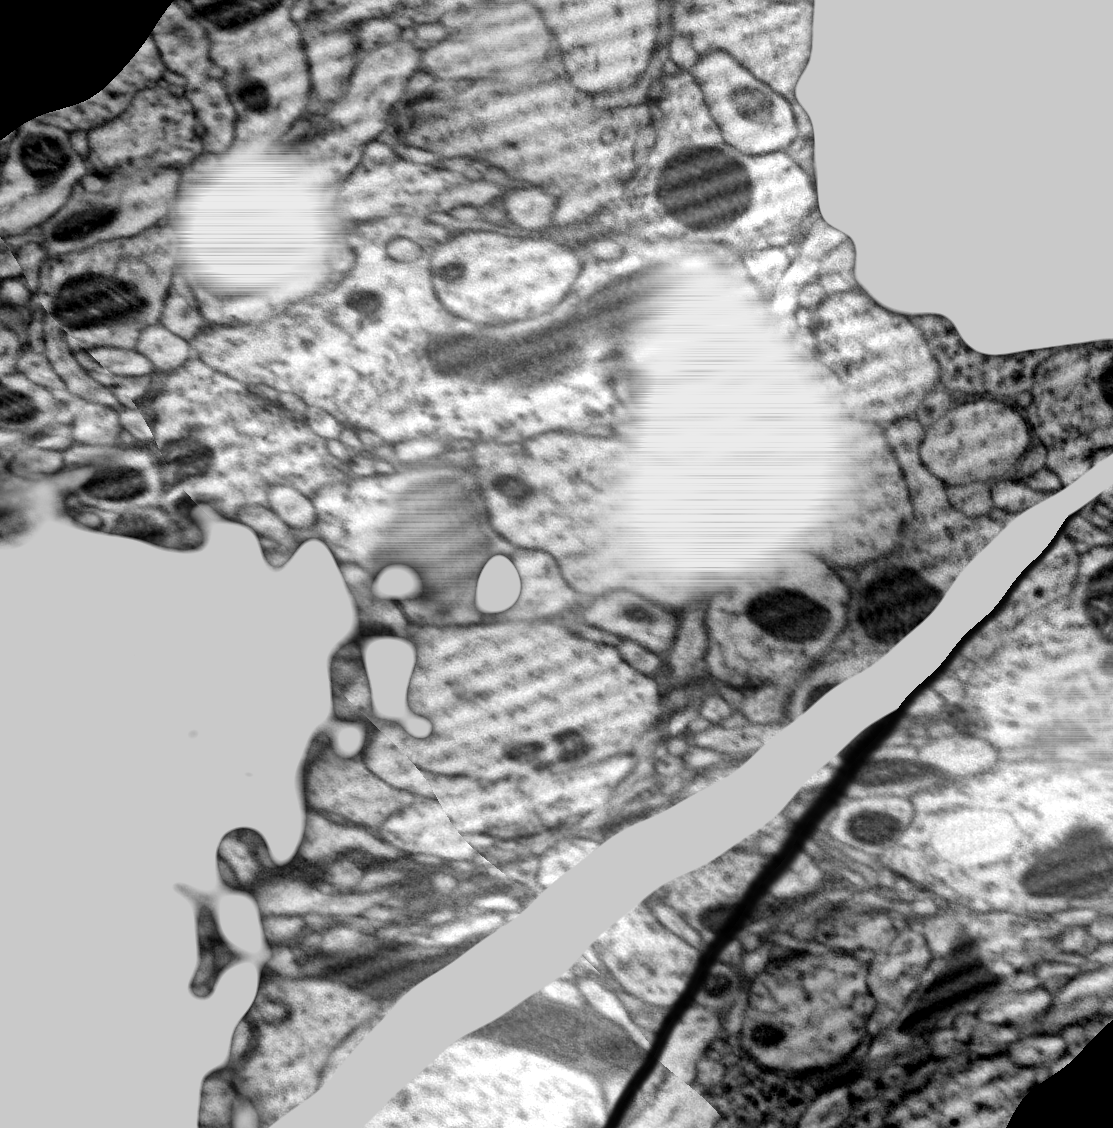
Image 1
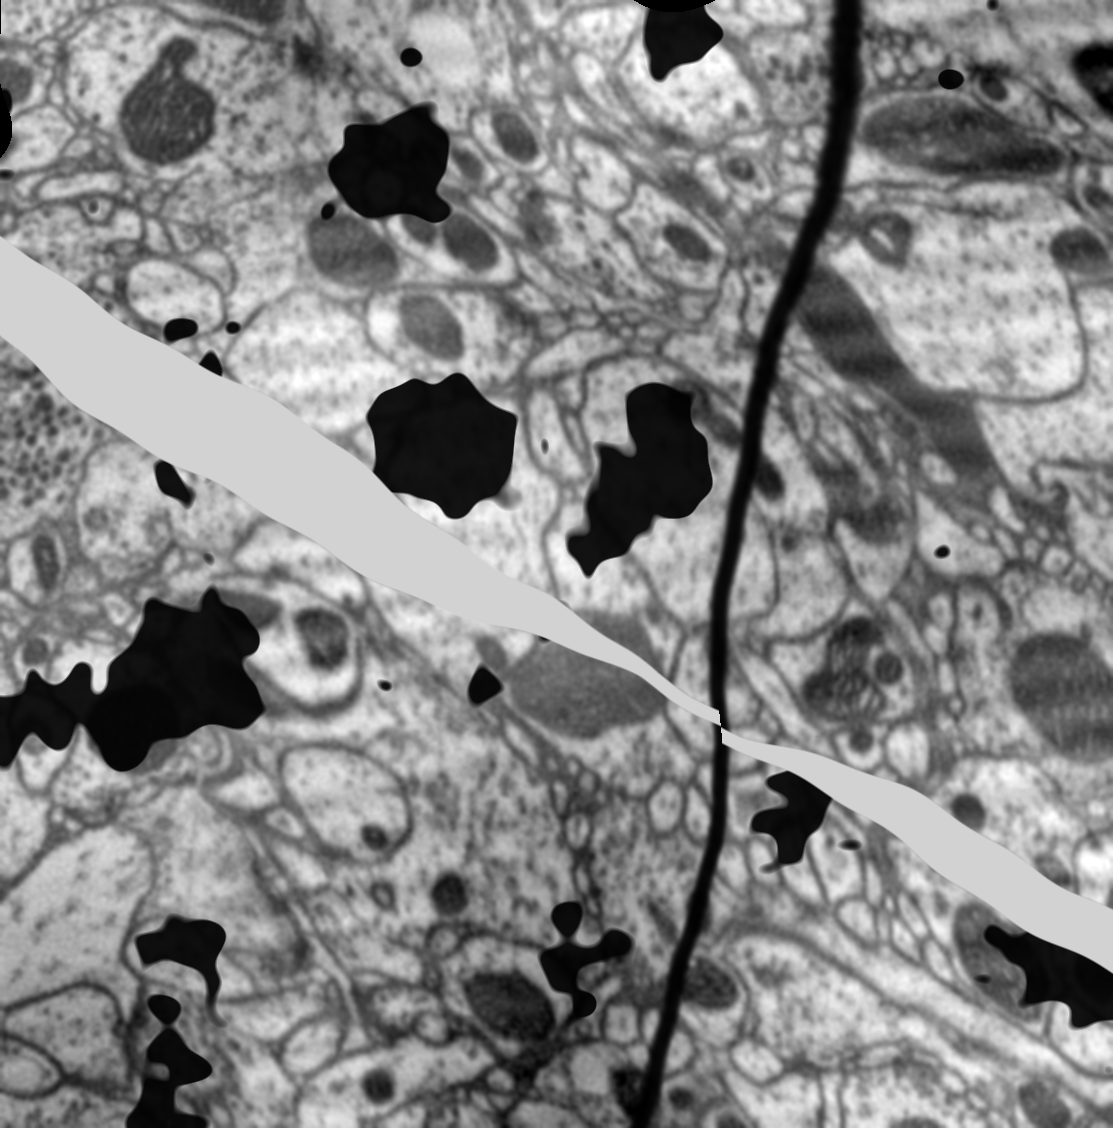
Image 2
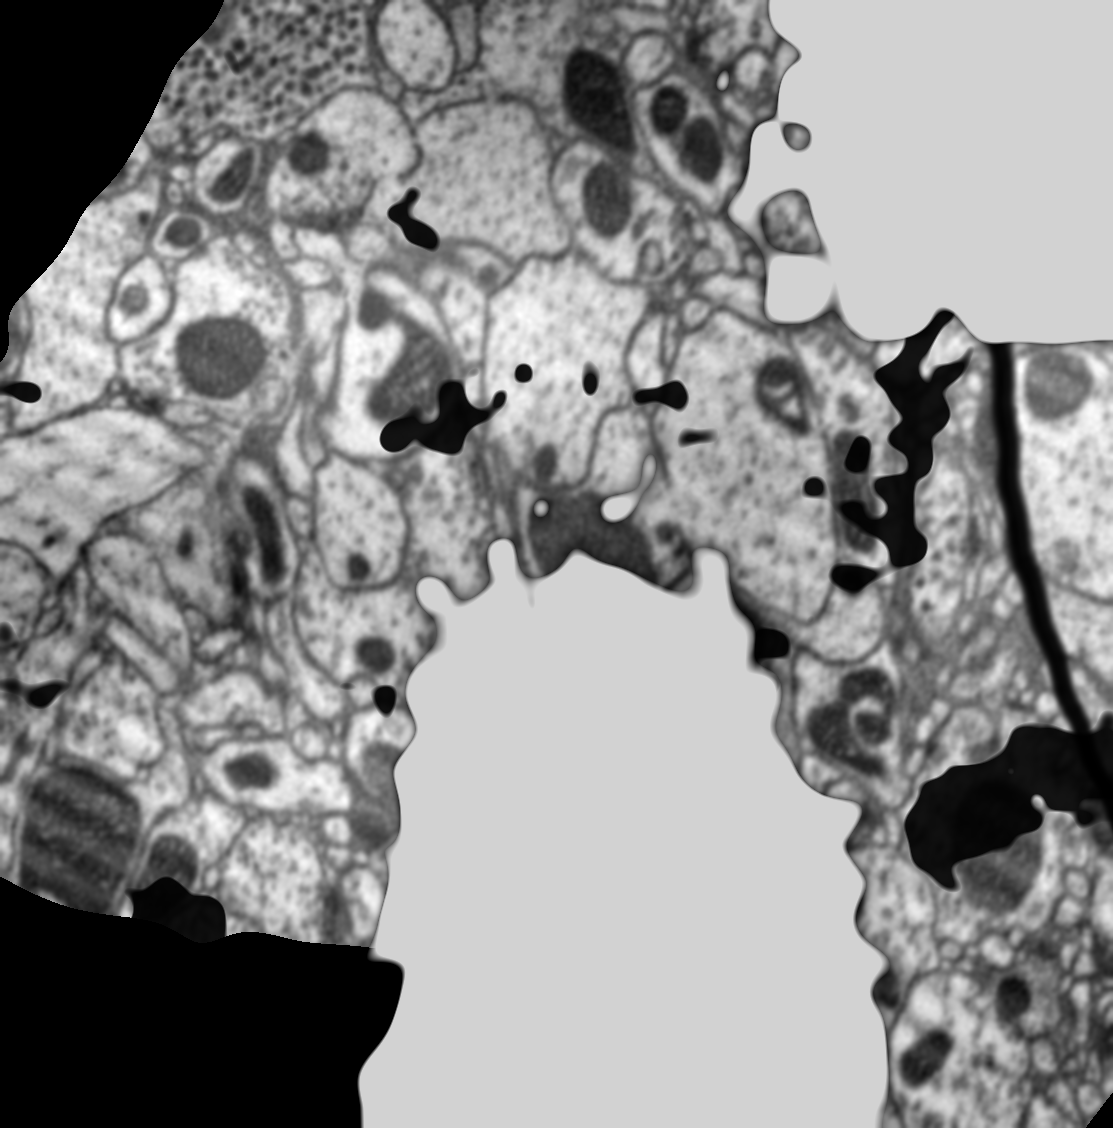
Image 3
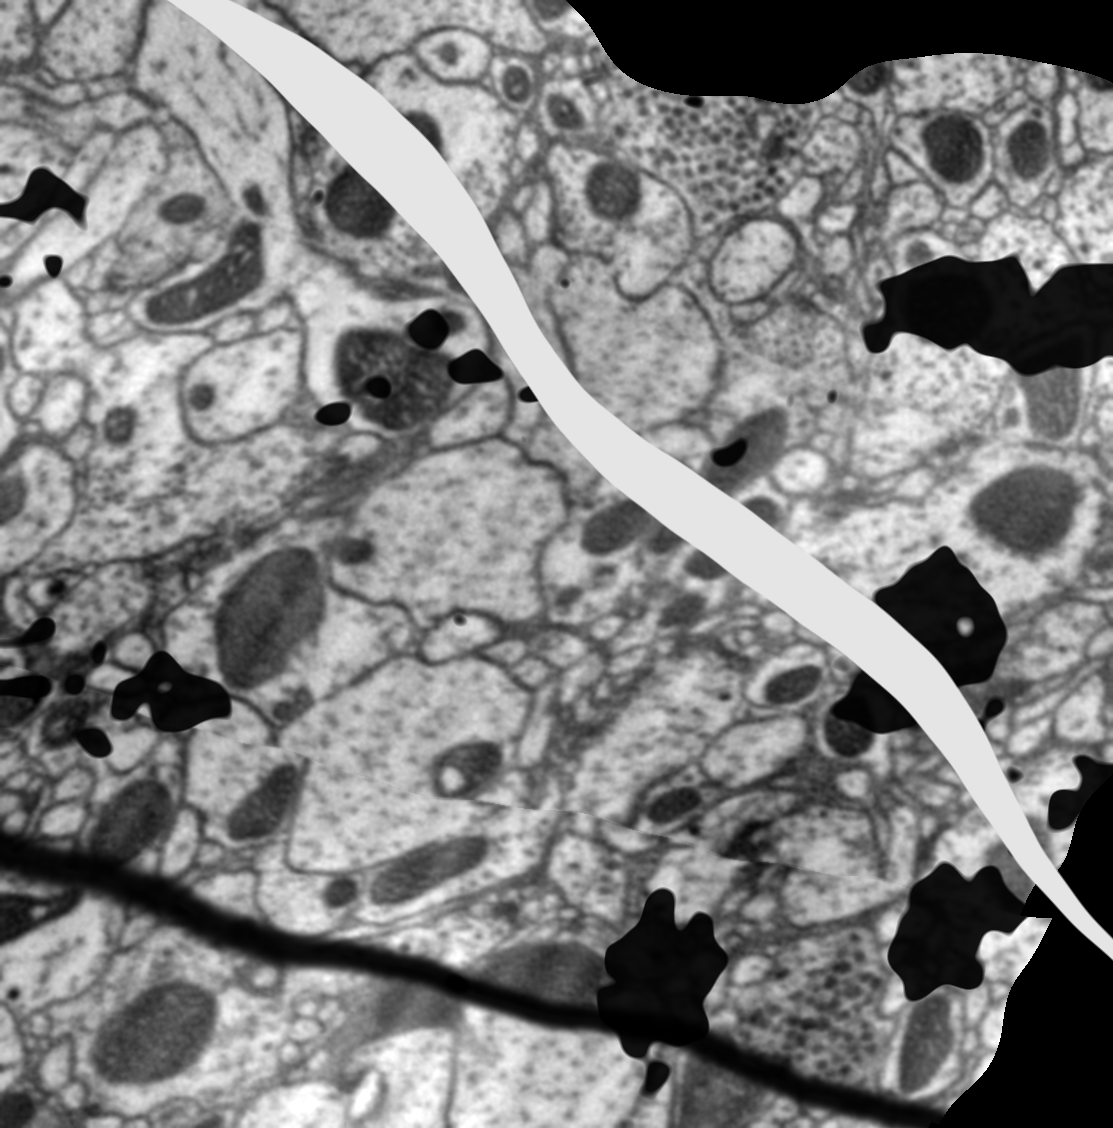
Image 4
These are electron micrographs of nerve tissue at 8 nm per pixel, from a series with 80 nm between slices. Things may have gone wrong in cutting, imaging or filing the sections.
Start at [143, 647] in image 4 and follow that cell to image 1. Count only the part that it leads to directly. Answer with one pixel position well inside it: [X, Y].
[290, 507]

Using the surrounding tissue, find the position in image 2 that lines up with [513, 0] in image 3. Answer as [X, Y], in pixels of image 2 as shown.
[232, 219]

